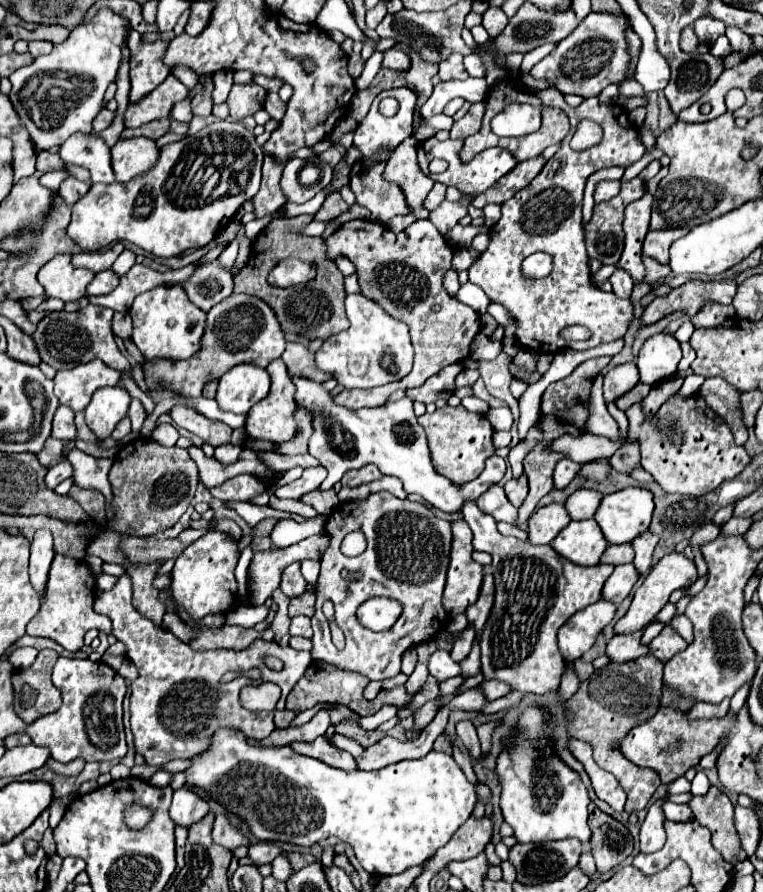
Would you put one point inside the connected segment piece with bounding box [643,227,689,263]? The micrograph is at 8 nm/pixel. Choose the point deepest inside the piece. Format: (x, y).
(657, 243)

